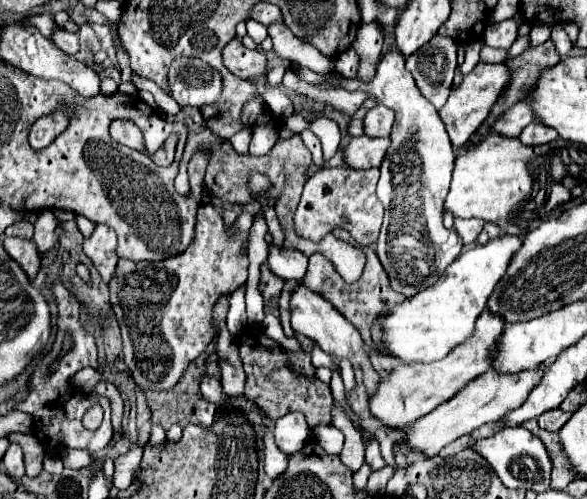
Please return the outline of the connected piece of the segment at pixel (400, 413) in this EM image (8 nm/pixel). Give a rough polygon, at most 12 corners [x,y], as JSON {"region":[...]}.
{"region":[[489,309],[441,361],[397,365],[369,401],[389,427],[489,371],[505,319]]}

